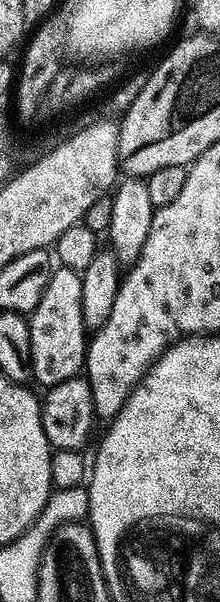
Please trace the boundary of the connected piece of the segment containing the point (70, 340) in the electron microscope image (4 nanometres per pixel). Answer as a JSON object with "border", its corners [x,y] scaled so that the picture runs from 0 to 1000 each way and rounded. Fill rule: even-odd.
{"border":[[[259,444],[241,450],[236,458],[218,465],[218,473],[209,482],[191,488],[191,495],[173,502],[173,508],[155,517],[136,520],[136,530],[127,532],[127,540],[136,542],[136,588],[145,590],[145,623],[155,626],[159,636],[186,638],[186,646],[214,648],[241,645],[264,635],[300,635],[332,628],[359,626],[368,623],[373,613],[391,605],[391,547],[382,542],[382,528],[373,525],[373,468],[364,467],[368,453],[318,449],[314,445]]]}

